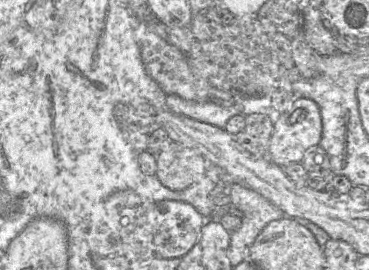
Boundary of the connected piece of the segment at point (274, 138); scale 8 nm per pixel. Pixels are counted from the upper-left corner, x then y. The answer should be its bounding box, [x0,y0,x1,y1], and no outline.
[267,97,322,166]

